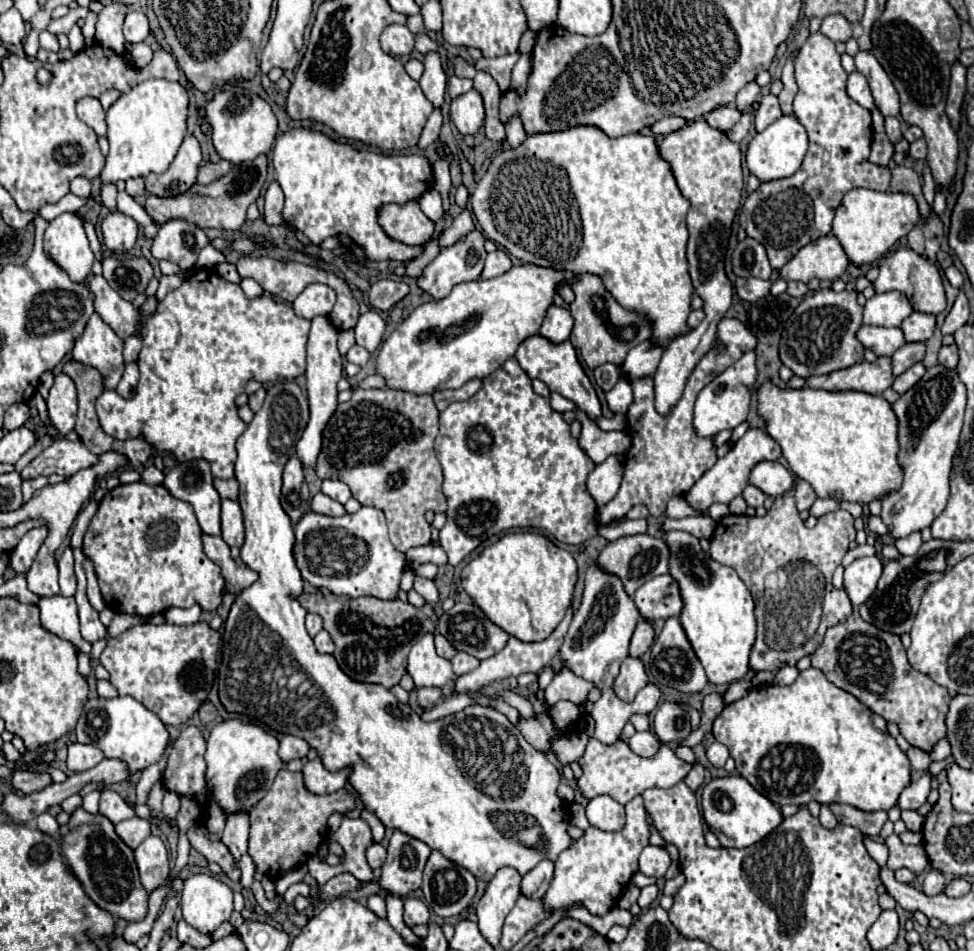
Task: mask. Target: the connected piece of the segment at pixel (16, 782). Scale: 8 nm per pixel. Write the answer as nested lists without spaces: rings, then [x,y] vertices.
[[[17,771],[11,777],[13,789],[19,789],[23,793],[39,791],[39,789],[47,787],[49,783],[51,783],[51,777],[49,775],[39,775],[39,773],[31,773],[31,771]]]

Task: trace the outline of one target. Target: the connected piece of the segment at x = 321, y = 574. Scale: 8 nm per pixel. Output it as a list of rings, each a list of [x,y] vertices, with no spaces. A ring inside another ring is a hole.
[[[361,507],[357,513],[329,517],[309,511],[295,525],[293,557],[305,581],[347,597],[395,599],[403,573],[403,553],[389,539],[387,521],[377,507]]]

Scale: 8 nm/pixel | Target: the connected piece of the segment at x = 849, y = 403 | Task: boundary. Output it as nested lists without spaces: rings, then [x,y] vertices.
[[[773,383],[759,387],[759,413],[765,419],[767,433],[781,445],[783,457],[791,471],[811,483],[819,497],[833,497],[839,501],[857,501],[869,505],[889,493],[899,491],[903,483],[903,469],[897,463],[899,455],[899,423],[897,415],[883,397],[861,391],[823,391],[823,389],[779,389]]]

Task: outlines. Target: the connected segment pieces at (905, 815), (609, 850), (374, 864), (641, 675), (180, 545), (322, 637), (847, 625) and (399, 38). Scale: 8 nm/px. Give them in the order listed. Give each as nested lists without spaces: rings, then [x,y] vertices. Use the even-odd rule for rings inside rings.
[[[903,811],[901,813],[901,819],[905,821],[905,825],[907,825],[909,831],[915,831],[915,833],[921,833],[923,831],[925,819],[917,811]]]
[[[635,797],[627,805],[627,823],[617,833],[607,833],[597,827],[589,827],[575,847],[569,847],[555,861],[555,875],[543,897],[543,905],[549,913],[563,909],[565,905],[581,903],[593,915],[605,915],[615,905],[617,897],[623,893],[625,885],[637,871],[637,859],[641,851],[649,845],[649,827],[645,823],[643,799]]]
[[[379,843],[371,845],[367,849],[367,863],[369,863],[369,867],[371,869],[381,869],[383,863],[385,863],[385,855],[387,855],[387,849],[383,845],[379,845]]]
[[[627,657],[623,663],[621,663],[621,671],[619,675],[615,677],[611,689],[615,691],[615,695],[623,701],[631,701],[635,697],[635,693],[639,689],[643,689],[647,685],[649,677],[645,673],[645,667],[643,667],[643,661],[637,659],[637,657]]]
[[[143,481],[139,483],[127,483],[127,485],[119,485],[115,487],[113,491],[109,491],[103,501],[99,503],[99,509],[97,513],[93,515],[91,519],[91,525],[85,533],[85,541],[83,541],[83,551],[85,555],[95,563],[95,571],[97,571],[97,579],[99,579],[99,587],[101,587],[101,595],[107,603],[107,607],[115,613],[133,613],[133,615],[143,615],[143,617],[151,617],[151,615],[157,615],[157,613],[163,613],[167,611],[169,607],[191,607],[193,603],[199,603],[203,611],[215,611],[219,605],[221,605],[221,599],[223,599],[223,577],[221,577],[221,571],[219,567],[205,555],[203,551],[203,531],[197,523],[197,517],[195,517],[195,511],[189,503],[181,501],[181,499],[175,499],[163,485],[145,485]]]
[[[319,631],[313,641],[315,641],[315,649],[319,653],[333,653],[333,649],[335,649],[335,645],[333,645],[331,637],[327,635],[327,631]]]
[[[857,609],[847,621],[827,629],[823,643],[811,655],[811,659],[813,667],[821,669],[839,689],[855,695],[885,721],[897,723],[901,735],[913,747],[931,753],[935,743],[947,735],[945,717],[953,699],[949,691],[907,663],[905,647],[901,645],[899,635],[881,631],[863,621]]]
[[[387,25],[381,33],[381,49],[389,55],[405,57],[415,49],[415,35],[405,25]]]

